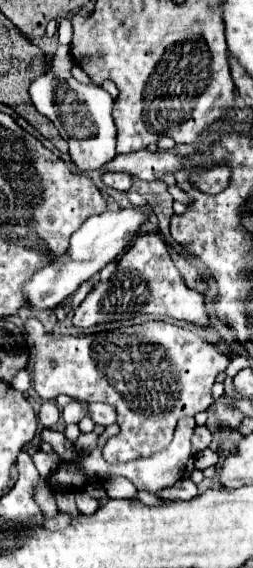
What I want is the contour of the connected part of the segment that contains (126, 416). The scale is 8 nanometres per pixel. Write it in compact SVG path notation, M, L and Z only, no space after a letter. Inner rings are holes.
M28 318L24 322L24 330L28 338L34 340L32 384L42 400L56 400L56 396L66 394L86 402L106 402L116 408L120 434L110 438L102 452L104 460L110 464L146 458L168 446L172 442L174 428L180 418L204 412L214 402L210 396L210 388L216 380L216 374L226 370L230 362L228 354L222 352L218 344L210 344L194 330L164 320L150 320L136 326L126 326L98 334L72 336L72 334L46 332L46 328L38 318Z

